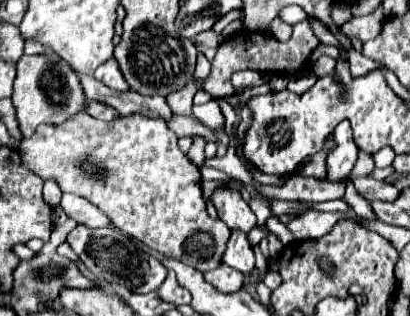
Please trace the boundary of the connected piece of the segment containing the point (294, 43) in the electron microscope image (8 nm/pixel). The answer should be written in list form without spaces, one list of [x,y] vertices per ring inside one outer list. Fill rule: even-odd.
[[[298,22],[294,26],[294,34],[288,42],[278,42],[274,36],[266,34],[266,32],[250,32],[250,30],[242,30],[238,32],[234,38],[222,42],[218,46],[218,52],[212,60],[212,72],[210,78],[204,86],[204,90],[208,94],[212,94],[214,98],[222,98],[222,96],[230,96],[234,94],[234,88],[230,84],[230,74],[238,72],[238,70],[260,70],[260,72],[284,72],[284,74],[298,74],[304,70],[308,56],[312,52],[312,48],[318,44],[312,28],[308,22]]]

